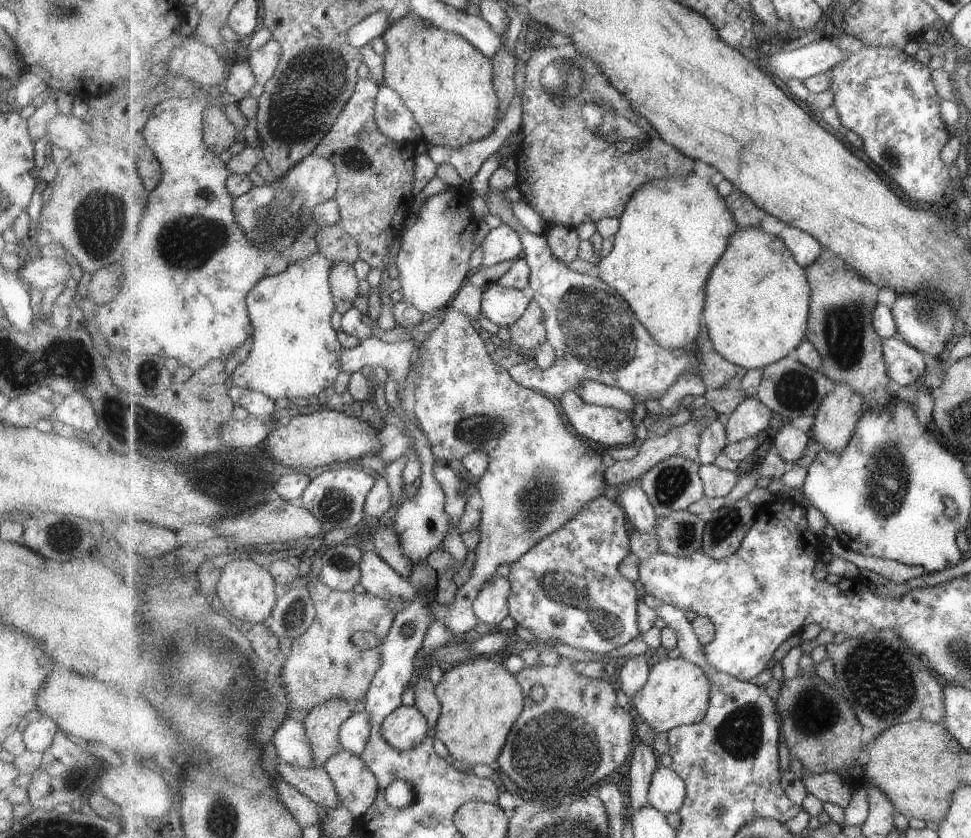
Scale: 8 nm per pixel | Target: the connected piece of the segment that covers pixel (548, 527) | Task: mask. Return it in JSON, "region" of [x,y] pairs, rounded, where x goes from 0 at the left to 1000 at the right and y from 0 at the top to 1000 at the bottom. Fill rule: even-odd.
{"region":[[[461,365],[455,384],[450,388],[446,396],[444,396],[443,401],[436,408],[437,413],[435,414],[435,422],[432,424],[433,432],[428,433],[427,437],[427,439],[432,442],[430,462],[428,463],[428,473],[424,477],[423,483],[427,490],[427,496],[432,507],[442,523],[447,544],[450,548],[455,549],[455,551],[462,551],[463,557],[469,560],[471,568],[473,568],[478,576],[482,575],[485,572],[485,568],[475,553],[477,543],[481,544],[483,541],[495,537],[505,544],[505,553],[503,554],[502,563],[499,563],[491,576],[492,587],[494,588],[497,601],[496,607],[494,609],[494,648],[489,658],[490,666],[487,674],[486,686],[483,692],[478,696],[478,698],[471,702],[470,710],[465,717],[461,721],[452,720],[445,723],[447,735],[453,741],[456,741],[470,758],[473,758],[474,760],[482,752],[489,749],[489,747],[491,747],[491,742],[495,741],[489,733],[488,718],[493,711],[494,704],[497,704],[497,700],[499,700],[499,696],[512,683],[514,673],[518,673],[518,671],[523,671],[525,673],[529,672],[540,661],[543,661],[550,652],[553,652],[555,647],[562,643],[563,640],[578,632],[581,626],[583,626],[588,619],[591,619],[593,615],[601,607],[601,605],[609,601],[609,598],[612,598],[617,593],[623,593],[626,578],[624,574],[624,561],[626,558],[623,557],[621,549],[619,549],[620,543],[617,535],[610,531],[608,527],[598,525],[598,521],[592,523],[592,518],[584,511],[585,506],[582,506],[582,501],[580,501],[581,496],[578,496],[578,492],[576,492],[577,487],[574,487],[574,484],[570,482],[570,476],[555,467],[536,459],[526,449],[525,443],[523,443],[519,437],[512,434],[512,432],[508,430],[506,422],[502,420],[502,413],[499,413],[497,403],[495,403],[495,401],[493,401],[493,396],[487,391],[485,383],[486,382],[482,377],[479,377],[476,372]]]}

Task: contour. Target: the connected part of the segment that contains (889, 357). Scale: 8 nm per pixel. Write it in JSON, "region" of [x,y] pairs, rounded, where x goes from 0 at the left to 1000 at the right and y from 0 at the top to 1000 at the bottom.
{"region":[[[924,402],[910,406],[915,445],[927,461],[946,458],[954,445],[955,424]]]}

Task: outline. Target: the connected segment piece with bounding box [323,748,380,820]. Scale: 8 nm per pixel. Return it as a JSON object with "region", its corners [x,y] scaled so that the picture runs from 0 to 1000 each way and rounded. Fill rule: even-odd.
{"region":[[[353,894],[333,914],[341,925],[353,962],[370,979],[385,961],[391,942],[389,928],[374,903]]]}

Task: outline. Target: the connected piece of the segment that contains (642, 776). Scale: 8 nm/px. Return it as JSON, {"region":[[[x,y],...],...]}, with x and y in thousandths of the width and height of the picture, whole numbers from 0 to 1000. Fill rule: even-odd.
{"region":[[[660,878],[659,888],[651,900],[651,909],[648,918],[649,939],[647,946],[650,952],[652,969],[669,961],[669,936],[675,920],[680,914],[676,895],[673,891],[664,890]]]}

